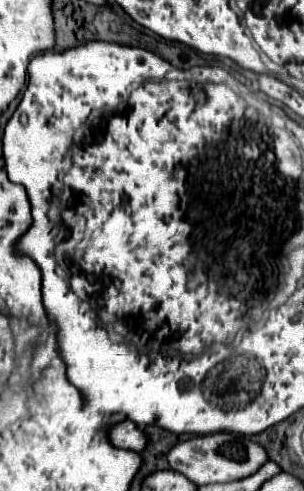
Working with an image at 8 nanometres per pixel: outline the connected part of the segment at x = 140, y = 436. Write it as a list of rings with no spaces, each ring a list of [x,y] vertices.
[[[128,419],[110,425],[108,439],[114,447],[130,449],[130,451],[142,451],[146,445],[146,435],[138,427],[134,427],[134,423],[130,423]]]

